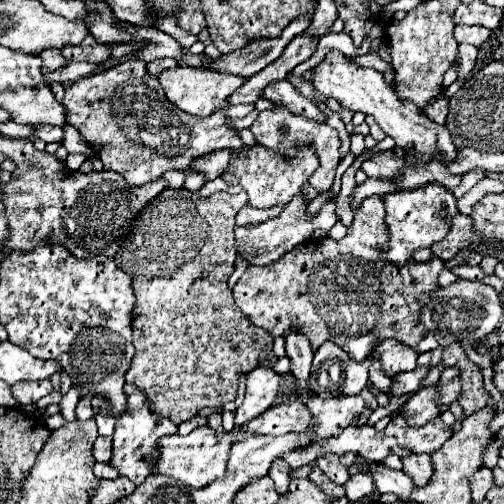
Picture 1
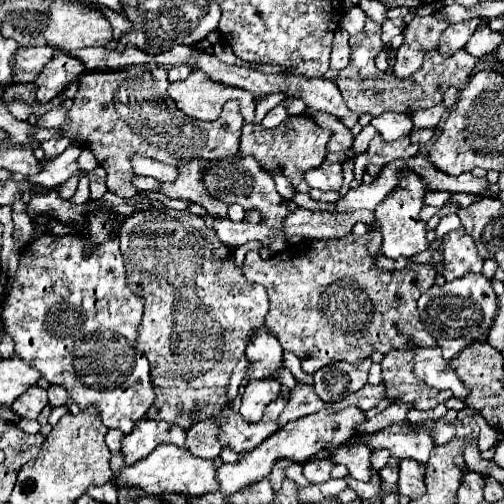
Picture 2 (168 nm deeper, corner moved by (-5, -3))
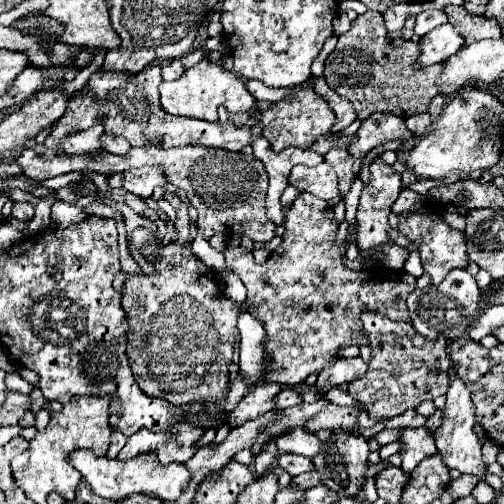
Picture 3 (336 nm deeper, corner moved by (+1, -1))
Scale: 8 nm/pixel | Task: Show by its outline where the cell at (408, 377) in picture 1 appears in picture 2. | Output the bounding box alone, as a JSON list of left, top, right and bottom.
[331,385,387,411]

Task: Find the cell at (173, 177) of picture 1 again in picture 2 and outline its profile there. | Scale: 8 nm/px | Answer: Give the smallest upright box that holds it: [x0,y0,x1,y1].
[132,176,160,191]

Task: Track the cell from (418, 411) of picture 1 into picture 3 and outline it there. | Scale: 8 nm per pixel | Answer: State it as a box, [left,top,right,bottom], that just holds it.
[303,403,357,433]

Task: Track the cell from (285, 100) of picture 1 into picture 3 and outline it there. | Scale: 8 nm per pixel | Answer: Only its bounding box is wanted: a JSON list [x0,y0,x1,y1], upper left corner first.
[325,147,357,197]

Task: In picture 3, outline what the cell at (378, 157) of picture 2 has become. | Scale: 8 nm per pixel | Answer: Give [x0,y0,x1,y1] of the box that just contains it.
[349,113,411,161]

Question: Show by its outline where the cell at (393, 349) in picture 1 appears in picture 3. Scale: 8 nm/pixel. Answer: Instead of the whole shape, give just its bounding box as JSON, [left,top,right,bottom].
[435,375,489,481]

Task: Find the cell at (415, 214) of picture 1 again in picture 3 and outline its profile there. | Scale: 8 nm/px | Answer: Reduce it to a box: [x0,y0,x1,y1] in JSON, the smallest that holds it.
[357,159,401,249]

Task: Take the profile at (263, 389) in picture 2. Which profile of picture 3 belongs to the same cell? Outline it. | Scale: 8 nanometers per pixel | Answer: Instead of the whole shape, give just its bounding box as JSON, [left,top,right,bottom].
[227,383,283,427]

